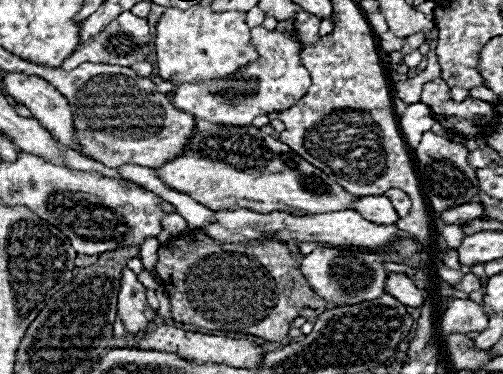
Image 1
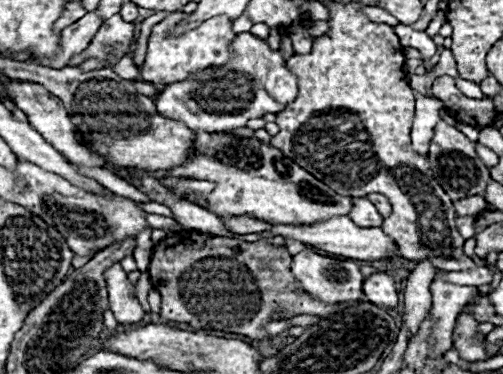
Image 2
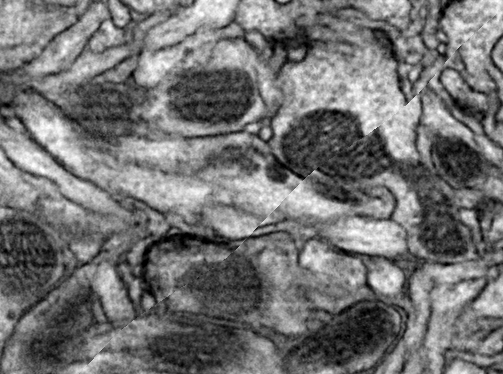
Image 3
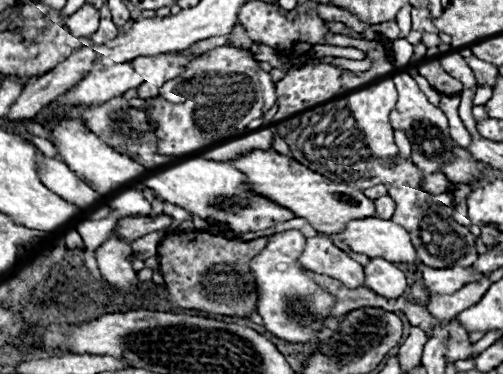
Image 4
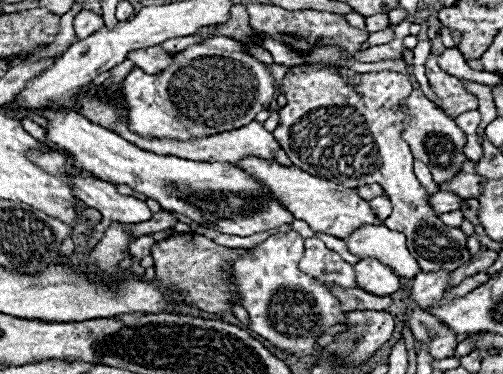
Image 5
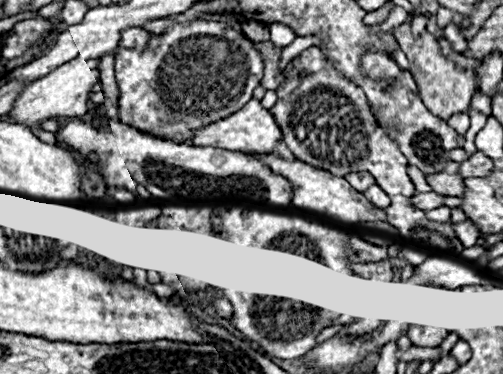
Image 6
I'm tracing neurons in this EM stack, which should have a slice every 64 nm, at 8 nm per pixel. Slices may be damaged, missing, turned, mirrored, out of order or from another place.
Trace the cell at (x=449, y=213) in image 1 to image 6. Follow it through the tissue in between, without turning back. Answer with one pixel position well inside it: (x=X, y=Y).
(x=427, y=201)

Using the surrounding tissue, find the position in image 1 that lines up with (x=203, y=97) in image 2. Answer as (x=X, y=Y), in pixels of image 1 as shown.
(x=214, y=94)

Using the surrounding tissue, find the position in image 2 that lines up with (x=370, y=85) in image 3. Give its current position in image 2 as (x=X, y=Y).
(x=376, y=80)

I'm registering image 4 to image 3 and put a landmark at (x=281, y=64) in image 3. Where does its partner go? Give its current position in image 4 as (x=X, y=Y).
(x=284, y=69)

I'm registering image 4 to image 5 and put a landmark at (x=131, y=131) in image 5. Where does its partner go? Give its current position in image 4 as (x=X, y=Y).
(x=151, y=155)

